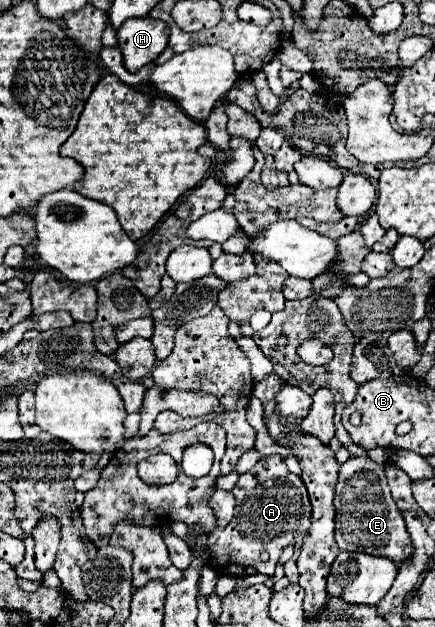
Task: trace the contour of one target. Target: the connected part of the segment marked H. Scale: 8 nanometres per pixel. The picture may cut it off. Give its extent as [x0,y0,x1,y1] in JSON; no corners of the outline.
[117,18,169,72]

